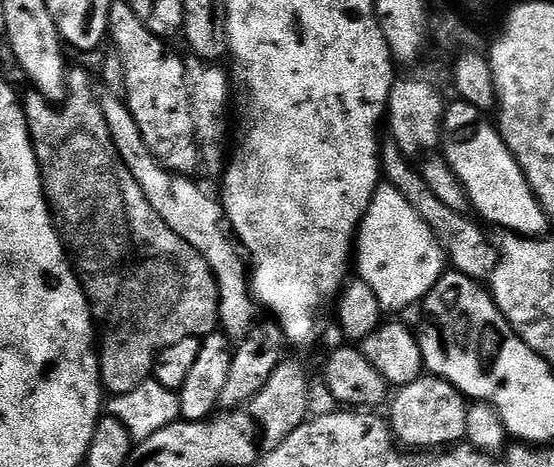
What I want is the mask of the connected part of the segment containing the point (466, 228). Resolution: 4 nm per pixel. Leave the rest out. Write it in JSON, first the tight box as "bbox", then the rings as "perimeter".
{"bbox":[380,141,496,281],"perimeter":[[[388,141],[383,144],[380,152],[380,170],[383,178],[394,189],[398,189],[398,193],[402,193],[402,197],[406,197],[406,201],[414,205],[414,213],[418,213],[418,217],[422,217],[422,221],[430,225],[451,270],[460,271],[466,277],[477,281],[487,280],[496,264],[496,248],[490,235],[488,239],[487,233],[483,231],[485,228],[475,218],[467,219],[467,214],[442,205],[442,201],[438,201],[438,197],[430,193],[430,185],[426,185],[423,174],[417,168],[415,171],[408,163],[411,163],[409,158],[398,150],[395,143]]]}

